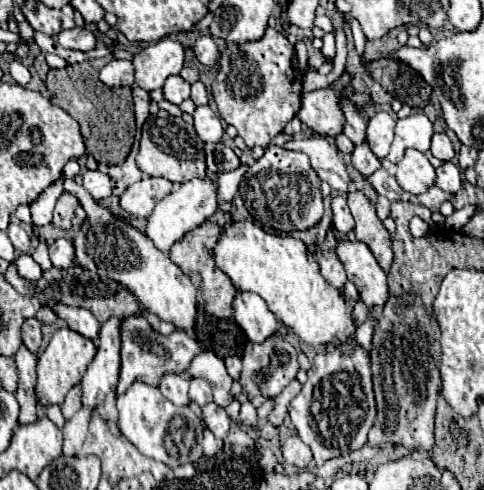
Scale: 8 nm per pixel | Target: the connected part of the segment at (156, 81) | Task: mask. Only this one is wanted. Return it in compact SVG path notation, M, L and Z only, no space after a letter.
M166 37L136 53L132 63L136 67L134 83L150 93L154 89L162 89L170 75L180 75L184 63L184 47L180 41Z

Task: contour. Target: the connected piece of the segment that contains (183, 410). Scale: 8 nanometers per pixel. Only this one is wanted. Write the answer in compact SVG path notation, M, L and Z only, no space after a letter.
M136 381L124 395L116 397L116 407L120 413L118 427L122 435L146 457L162 461L168 467L194 463L202 457L202 429L196 437L196 415L188 407L178 407L168 401L158 387Z

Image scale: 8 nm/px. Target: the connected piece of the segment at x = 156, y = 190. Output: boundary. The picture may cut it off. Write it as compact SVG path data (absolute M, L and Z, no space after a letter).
M144 177L120 195L120 207L134 217L148 217L158 201L172 191L172 183L164 177Z

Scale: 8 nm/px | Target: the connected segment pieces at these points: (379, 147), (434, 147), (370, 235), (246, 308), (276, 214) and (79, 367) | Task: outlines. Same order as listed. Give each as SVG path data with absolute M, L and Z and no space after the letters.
M386 111L376 113L370 121L368 121L368 147L372 149L372 153L382 159L388 155L392 139L394 139L394 117Z
M434 133L432 135L432 145L430 145L430 153L442 161L450 161L454 157L454 147L448 139L446 133Z
M360 191L348 193L348 207L352 211L352 217L356 221L356 239L366 243L368 249L374 253L376 261L384 271L392 265L392 247L390 247L390 233L382 225L382 221L376 215L374 205L370 199Z
M240 291L234 299L234 319L244 329L252 343L262 343L278 329L278 319L272 315L260 295Z
M270 145L266 153L248 167L238 193L244 199L244 205L254 221L260 223L264 229L276 233L306 231L314 227L324 213L320 179L310 167L308 157L304 153L288 151L284 147Z
M62 327L58 331L54 331L46 351L40 355L38 365L36 365L36 373L38 373L38 381L36 381L36 399L38 403L42 403L44 407L48 405L62 405L64 395L70 391L70 387L74 387L76 383L80 383L80 379L84 377L90 361L96 355L96 345L90 339L84 339L80 333Z

